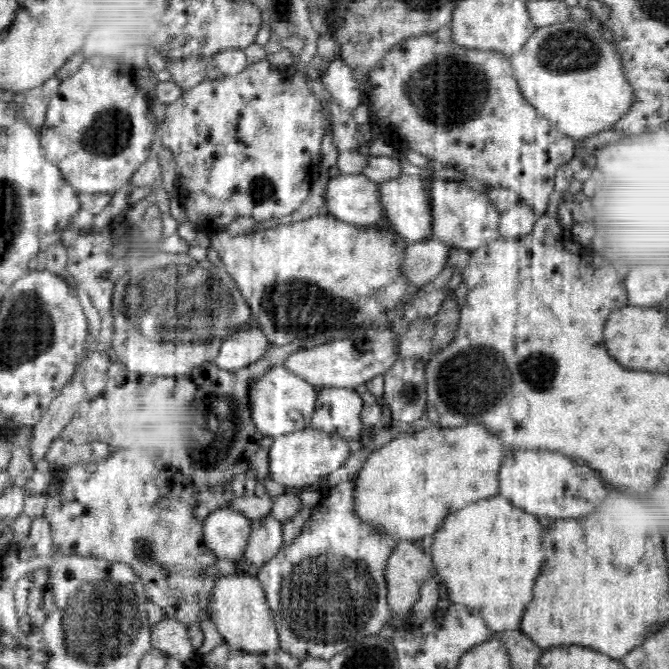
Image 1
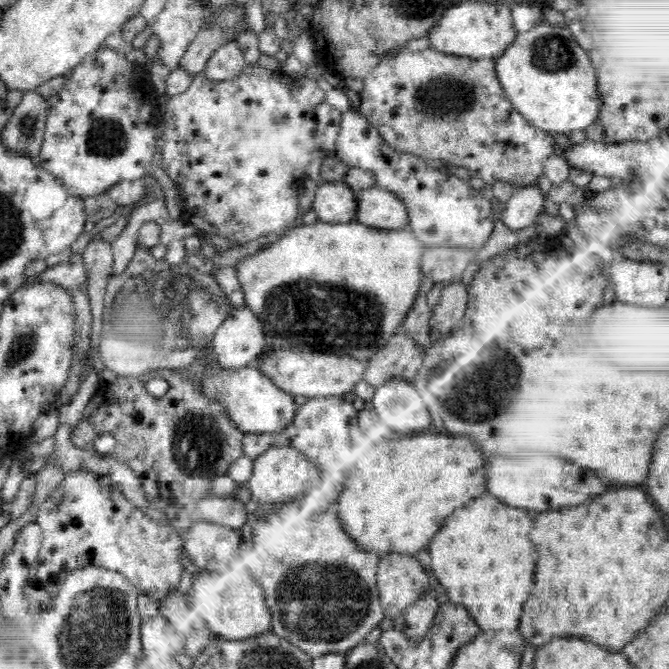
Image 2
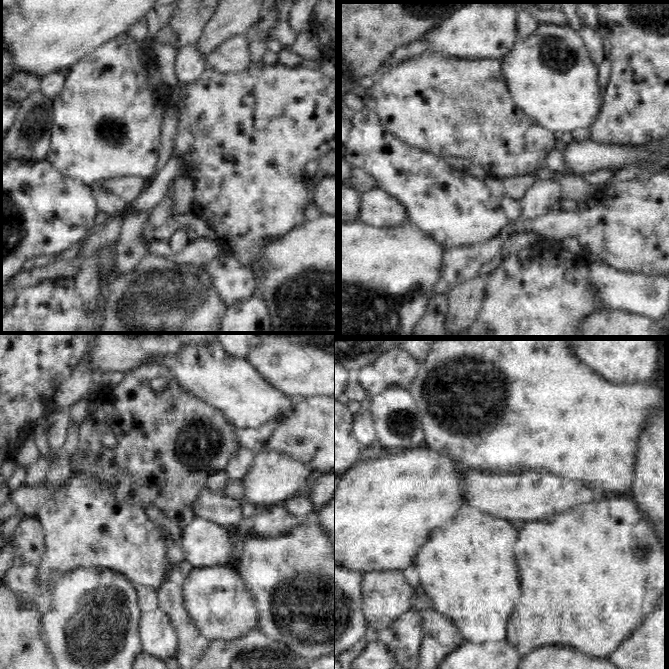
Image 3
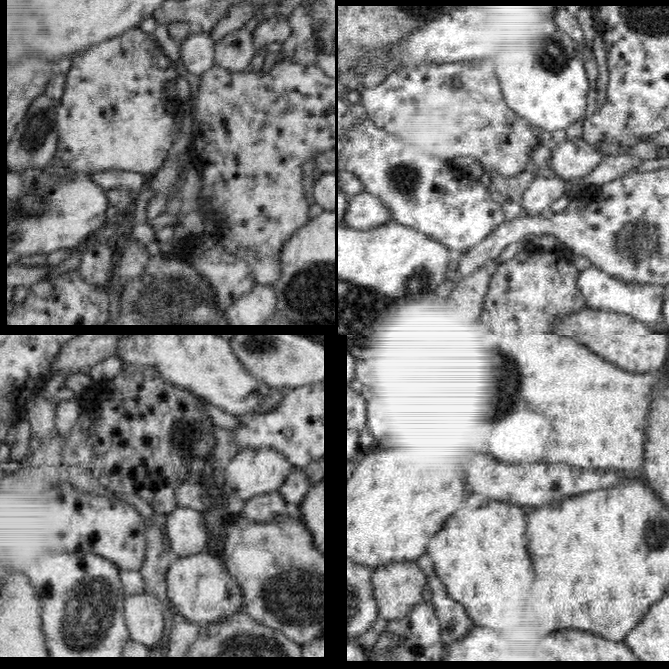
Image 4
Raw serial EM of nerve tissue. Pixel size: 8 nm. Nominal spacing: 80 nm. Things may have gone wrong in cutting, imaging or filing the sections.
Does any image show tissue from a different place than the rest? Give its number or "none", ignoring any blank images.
none

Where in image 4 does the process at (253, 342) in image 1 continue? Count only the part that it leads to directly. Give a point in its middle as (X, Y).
(246, 317)

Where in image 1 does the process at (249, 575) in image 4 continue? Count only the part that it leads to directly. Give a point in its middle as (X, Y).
(328, 590)

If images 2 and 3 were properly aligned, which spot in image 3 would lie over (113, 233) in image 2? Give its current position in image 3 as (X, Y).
(119, 225)

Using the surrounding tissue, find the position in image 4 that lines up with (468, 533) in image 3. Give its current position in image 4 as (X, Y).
(486, 519)

